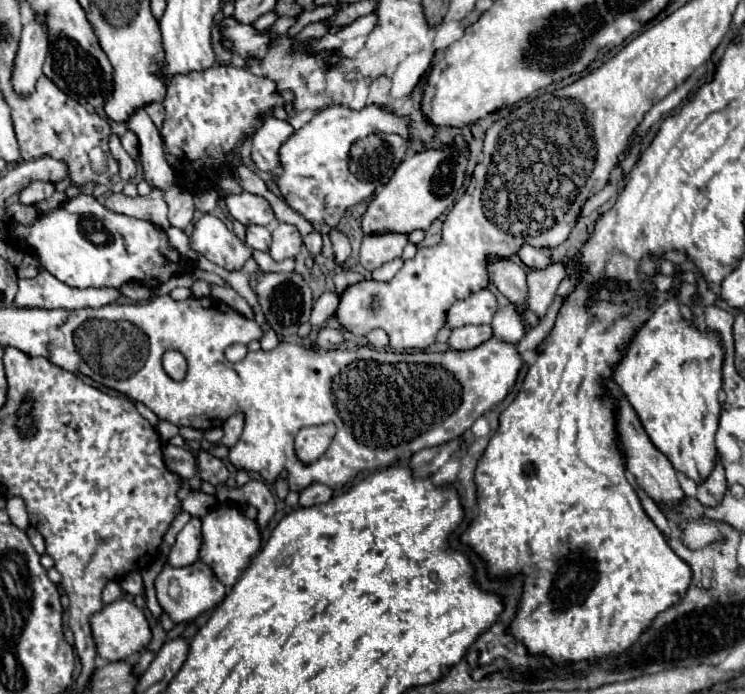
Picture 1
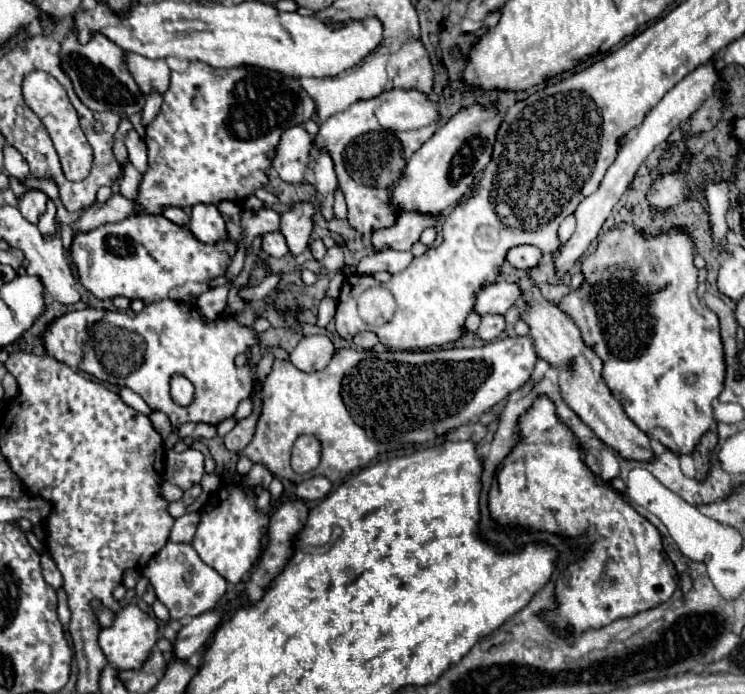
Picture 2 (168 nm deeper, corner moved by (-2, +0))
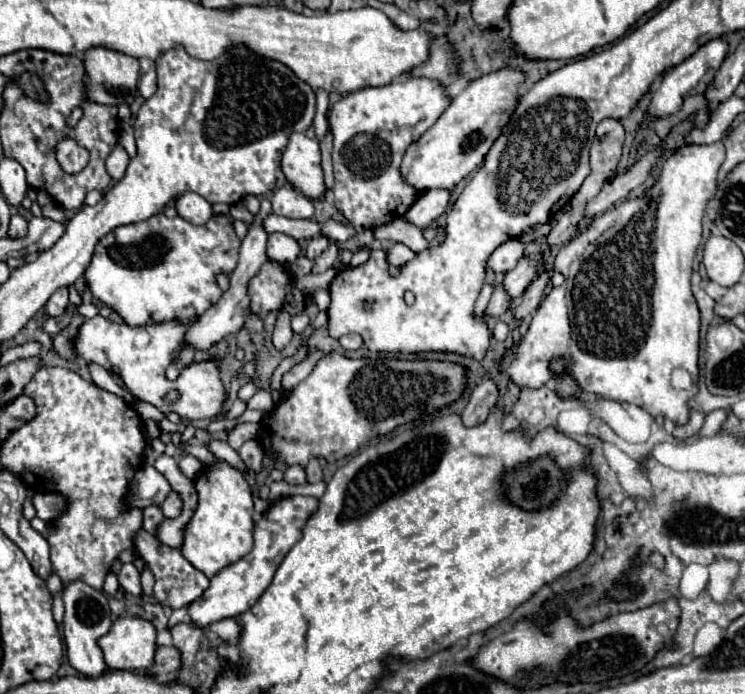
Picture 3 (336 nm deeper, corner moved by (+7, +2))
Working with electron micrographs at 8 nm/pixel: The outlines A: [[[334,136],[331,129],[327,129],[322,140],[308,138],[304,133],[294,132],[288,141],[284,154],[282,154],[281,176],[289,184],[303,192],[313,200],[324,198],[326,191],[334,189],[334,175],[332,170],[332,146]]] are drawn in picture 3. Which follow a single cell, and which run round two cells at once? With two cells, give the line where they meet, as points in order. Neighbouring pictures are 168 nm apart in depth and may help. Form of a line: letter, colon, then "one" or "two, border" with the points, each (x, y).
A: two, border (318, 141), (321, 167), (327, 190)

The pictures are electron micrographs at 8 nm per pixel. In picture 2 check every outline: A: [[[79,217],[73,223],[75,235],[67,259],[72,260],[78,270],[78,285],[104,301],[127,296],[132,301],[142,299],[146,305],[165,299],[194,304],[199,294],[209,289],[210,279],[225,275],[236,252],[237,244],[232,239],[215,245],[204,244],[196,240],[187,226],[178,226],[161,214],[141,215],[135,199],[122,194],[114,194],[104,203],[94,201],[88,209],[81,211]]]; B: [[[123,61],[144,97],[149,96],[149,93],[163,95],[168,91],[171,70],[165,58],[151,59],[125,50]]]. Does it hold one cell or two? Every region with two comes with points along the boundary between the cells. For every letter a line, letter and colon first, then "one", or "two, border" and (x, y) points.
A: two, border (139, 213), (119, 221), (104, 223), (88, 231), (77, 231), (75, 233)
B: one

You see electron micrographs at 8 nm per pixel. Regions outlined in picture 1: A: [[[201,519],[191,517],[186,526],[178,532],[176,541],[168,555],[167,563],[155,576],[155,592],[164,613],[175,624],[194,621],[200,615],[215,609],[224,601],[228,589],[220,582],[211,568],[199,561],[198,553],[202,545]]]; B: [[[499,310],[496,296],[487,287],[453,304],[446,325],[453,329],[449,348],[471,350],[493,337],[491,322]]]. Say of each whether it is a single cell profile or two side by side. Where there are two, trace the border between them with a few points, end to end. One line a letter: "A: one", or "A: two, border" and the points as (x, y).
A: two, border (198, 561), (195, 560), (192, 563), (180, 565), (167, 563)
B: two, border (490, 324), (467, 324), (453, 329)

